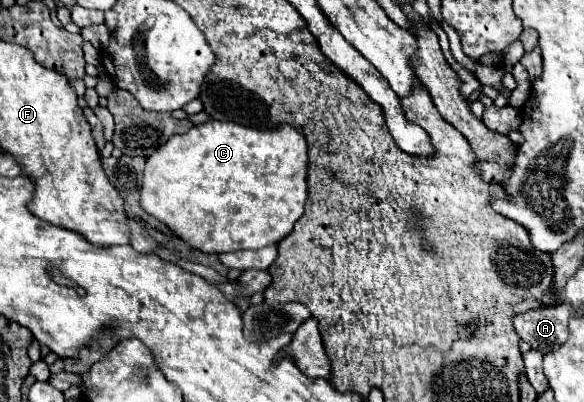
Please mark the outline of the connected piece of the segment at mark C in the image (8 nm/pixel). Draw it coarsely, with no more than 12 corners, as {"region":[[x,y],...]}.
{"region":[[208,120],[146,158],[140,206],[200,252],[286,238],[292,126]]}

